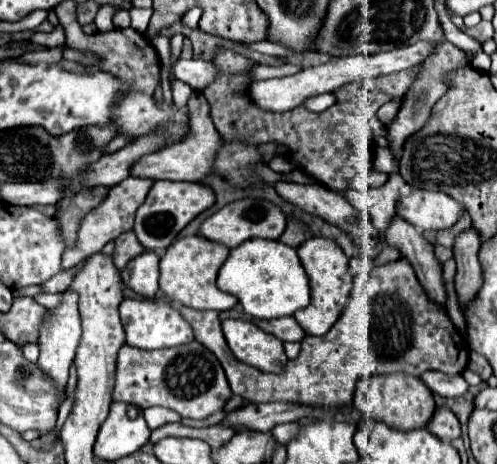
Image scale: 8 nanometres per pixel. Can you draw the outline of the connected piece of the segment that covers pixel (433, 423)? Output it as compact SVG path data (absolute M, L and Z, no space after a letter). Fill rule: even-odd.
M437 408L427 424L427 430L431 434L435 434L437 438L441 438L443 442L451 442L451 440L461 436L459 420L449 408Z

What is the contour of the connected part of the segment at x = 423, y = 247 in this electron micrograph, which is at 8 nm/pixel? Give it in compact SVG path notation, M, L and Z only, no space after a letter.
M396 213L385 230L385 240L389 246L399 248L403 258L411 262L427 298L445 308L447 288L443 280L443 264L437 260L433 244Z

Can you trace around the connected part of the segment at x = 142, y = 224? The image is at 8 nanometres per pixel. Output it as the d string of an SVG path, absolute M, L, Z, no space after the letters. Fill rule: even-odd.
M171 180L153 182L145 202L137 210L133 232L137 234L137 240L143 244L145 250L167 248L195 216L199 216L213 204L215 204L213 190L197 182L171 182Z

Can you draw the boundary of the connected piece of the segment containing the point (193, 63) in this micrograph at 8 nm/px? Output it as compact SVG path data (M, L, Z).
M177 60L173 64L173 74L177 80L189 84L193 90L203 90L217 74L215 66L207 60Z

